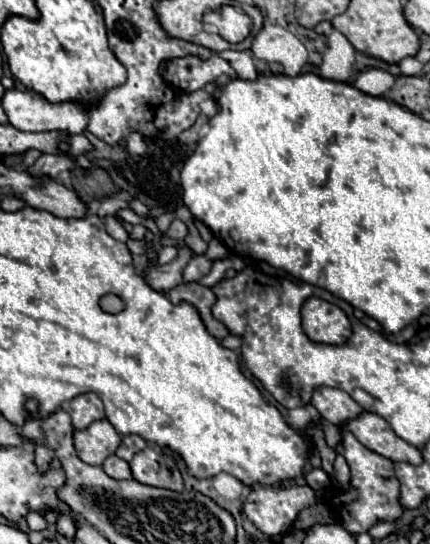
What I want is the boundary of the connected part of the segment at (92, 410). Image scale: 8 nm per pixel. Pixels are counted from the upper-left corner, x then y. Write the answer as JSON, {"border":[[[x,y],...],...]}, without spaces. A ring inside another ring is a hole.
{"border":[[[81,394],[75,396],[69,404],[67,404],[67,414],[73,420],[73,426],[77,430],[87,428],[91,422],[95,420],[103,420],[105,412],[103,412],[103,402],[95,396],[95,394]]]}

